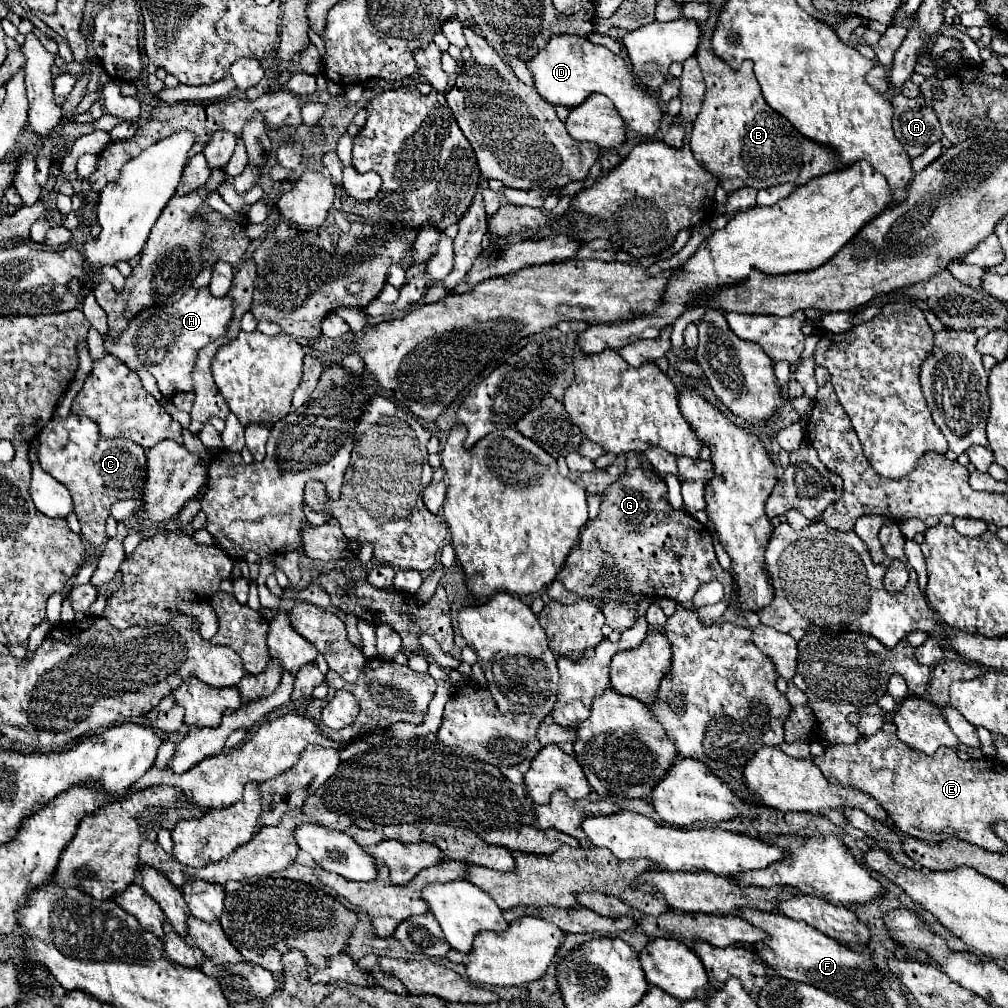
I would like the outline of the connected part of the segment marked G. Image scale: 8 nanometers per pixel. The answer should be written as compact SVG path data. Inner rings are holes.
M628 453L624 475L602 493L598 517L586 525L586 529L580 535L580 547L576 547L568 555L562 571L556 575L556 579L562 581L570 593L586 597L586 599L600 599L602 601L600 611L606 617L606 625L610 625L614 631L622 633L634 625L634 621L638 619L636 603L642 597L674 599L684 609L696 611L700 623L704 623L704 625L714 625L726 611L728 601L732 597L734 579L728 571L724 571L720 567L708 529L702 523L698 523L690 513L674 511L668 503L666 491L668 491L668 487L666 487L664 479L650 467L650 463L644 457L638 457L638 453ZM710 581L720 581L724 585L722 601L718 601L716 605L694 607L692 599L694 599L698 587L704 583L710 583Z

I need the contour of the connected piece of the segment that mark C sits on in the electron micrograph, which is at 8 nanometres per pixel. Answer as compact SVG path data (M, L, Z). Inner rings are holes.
M68 415L68 417L52 417L46 427L38 435L40 449L38 461L46 473L50 473L56 481L68 487L74 499L74 513L82 525L82 537L94 547L102 547L106 541L106 519L110 515L110 505L120 499L140 499L146 483L146 451L136 447L136 443L128 439L100 439L96 433L96 423L88 417Z

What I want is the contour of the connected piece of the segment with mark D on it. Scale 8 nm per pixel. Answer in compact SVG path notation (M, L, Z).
M554 35L548 41L548 47L528 63L528 69L532 71L538 93L552 105L576 107L584 103L592 93L600 93L612 99L626 125L638 135L654 137L660 129L664 115L660 99L636 81L630 65L620 55L608 51L606 47L594 45L584 37Z

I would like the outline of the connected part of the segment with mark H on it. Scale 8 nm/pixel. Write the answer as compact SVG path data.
M190 287L186 295L174 305L164 309L150 307L150 311L136 315L136 319L128 323L120 339L106 339L104 345L108 353L120 357L132 371L144 367L156 379L160 393L164 397L172 397L182 391L192 391L192 367L198 349L206 347L212 339L224 335L230 317L232 301L228 297L216 299L206 287Z

